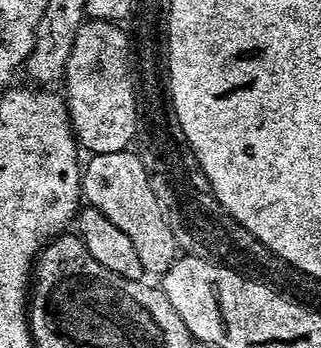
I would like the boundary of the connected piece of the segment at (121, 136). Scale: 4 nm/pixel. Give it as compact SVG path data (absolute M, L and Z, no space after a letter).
M88 19L78 29L74 49L70 49L70 61L66 61L62 95L68 104L72 132L76 134L77 144L92 155L124 151L135 133L133 97L125 74L126 38L127 33L119 22Z

